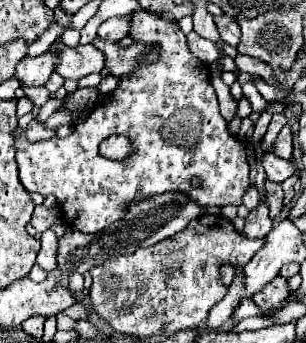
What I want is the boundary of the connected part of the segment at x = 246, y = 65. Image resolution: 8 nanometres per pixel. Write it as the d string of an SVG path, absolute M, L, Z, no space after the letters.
M238 54L234 60L239 70L260 76L268 85L274 87L278 85L274 80L272 68L264 62L243 54Z

